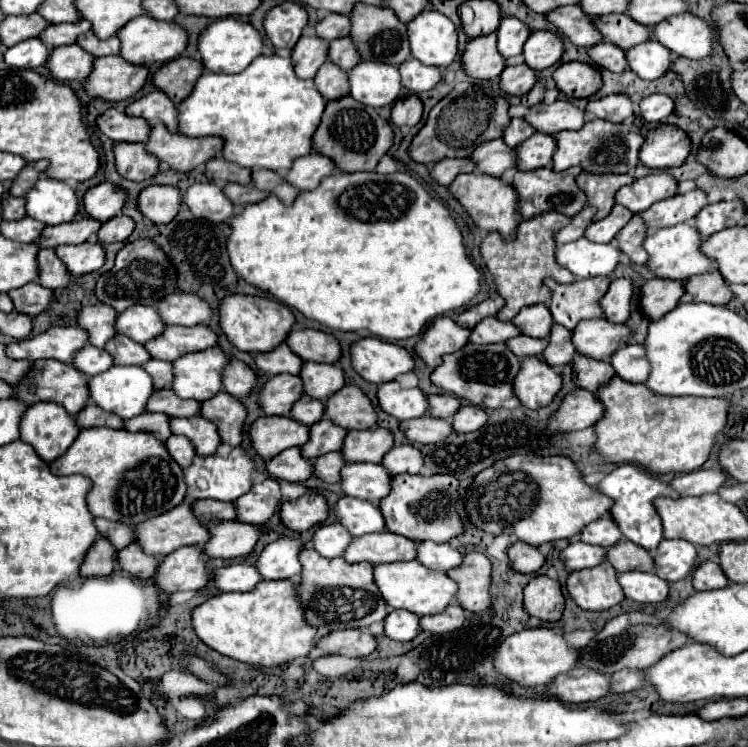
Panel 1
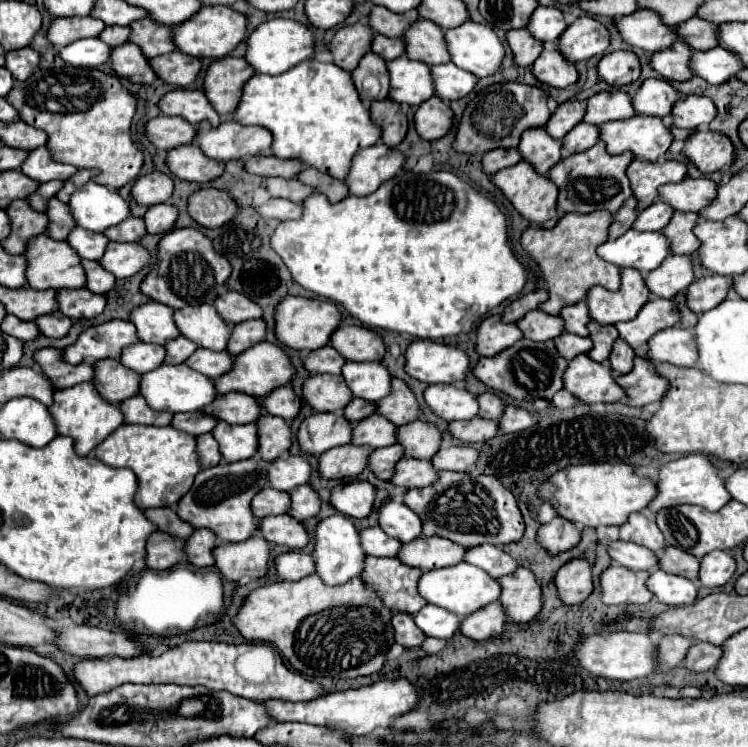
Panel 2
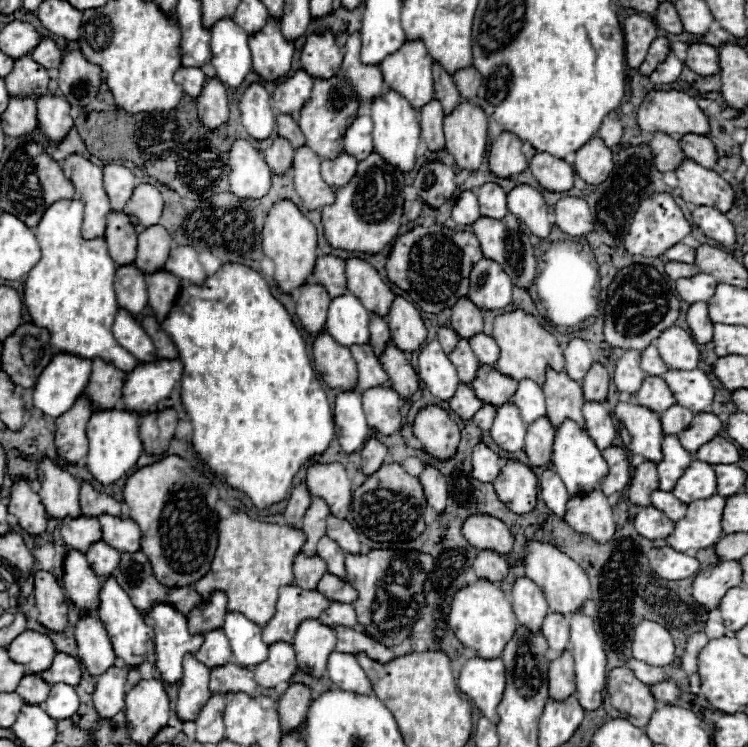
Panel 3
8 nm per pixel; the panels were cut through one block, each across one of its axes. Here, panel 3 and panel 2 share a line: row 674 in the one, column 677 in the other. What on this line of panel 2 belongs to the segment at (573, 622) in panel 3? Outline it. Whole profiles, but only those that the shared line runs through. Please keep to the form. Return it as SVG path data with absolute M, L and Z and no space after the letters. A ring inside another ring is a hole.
M654 570L646 580L646 588L654 598L666 606L686 606L696 602L696 584L688 578L668 574L664 570Z

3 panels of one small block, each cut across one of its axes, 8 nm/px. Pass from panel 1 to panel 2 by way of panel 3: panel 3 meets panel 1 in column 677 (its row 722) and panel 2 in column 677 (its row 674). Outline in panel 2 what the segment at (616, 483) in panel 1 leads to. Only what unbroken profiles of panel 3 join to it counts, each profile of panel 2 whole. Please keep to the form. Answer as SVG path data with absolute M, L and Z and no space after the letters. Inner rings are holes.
M688 454L688 456L682 456L678 460L664 464L658 472L656 488L658 488L658 494L648 504L648 510L652 514L656 514L662 508L672 508L680 504L698 504L706 510L718 510L730 500L730 494L724 488L724 480L720 478L718 468L704 454Z

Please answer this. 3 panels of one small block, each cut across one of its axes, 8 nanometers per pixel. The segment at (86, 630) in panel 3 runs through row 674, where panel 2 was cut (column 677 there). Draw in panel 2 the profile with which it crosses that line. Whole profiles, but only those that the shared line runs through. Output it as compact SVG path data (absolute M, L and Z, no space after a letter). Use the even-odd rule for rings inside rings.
M648 78L642 82L638 92L632 96L632 106L636 114L644 116L668 116L674 102L680 100L682 96L666 82L666 80L656 80Z

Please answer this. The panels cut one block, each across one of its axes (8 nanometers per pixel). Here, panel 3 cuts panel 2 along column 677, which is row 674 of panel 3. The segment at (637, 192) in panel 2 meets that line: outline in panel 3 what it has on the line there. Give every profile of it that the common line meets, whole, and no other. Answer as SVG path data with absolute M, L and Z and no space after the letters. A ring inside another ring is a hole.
M156 604L148 618L152 618L152 630L156 640L156 668L164 682L180 684L182 660L186 654L196 654L202 644L202 636L192 636L186 626L186 618L170 604Z

